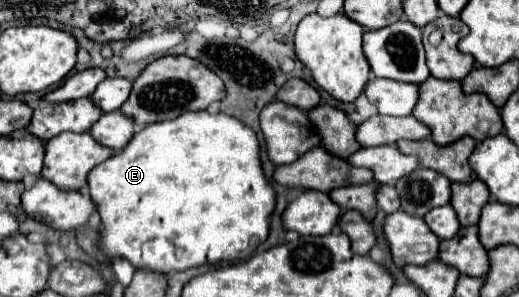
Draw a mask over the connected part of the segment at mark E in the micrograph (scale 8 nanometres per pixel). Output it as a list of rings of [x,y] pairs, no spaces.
[[[205,110],[185,112],[185,114],[177,116],[175,120],[149,124],[149,126],[141,128],[137,134],[133,134],[129,144],[119,154],[113,154],[111,158],[107,158],[99,166],[95,166],[89,172],[87,180],[89,180],[91,200],[95,202],[97,212],[101,216],[101,232],[99,232],[97,248],[107,256],[107,260],[123,258],[123,260],[129,260],[133,264],[133,268],[137,268],[137,270],[151,270],[151,272],[159,272],[159,274],[179,272],[179,270],[187,270],[187,268],[203,266],[203,264],[215,264],[221,260],[223,262],[237,262],[237,260],[249,258],[253,254],[253,250],[261,242],[265,242],[265,238],[269,234],[269,220],[267,218],[275,208],[275,190],[269,186],[269,182],[263,176],[261,162],[259,162],[257,136],[253,134],[251,128],[245,128],[245,124],[241,124],[237,118],[227,116],[223,112],[217,112],[217,114],[209,114]]]

